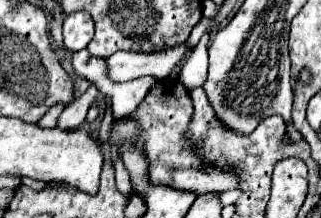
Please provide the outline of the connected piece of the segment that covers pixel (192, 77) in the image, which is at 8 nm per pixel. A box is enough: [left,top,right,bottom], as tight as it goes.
[179,27,213,91]

